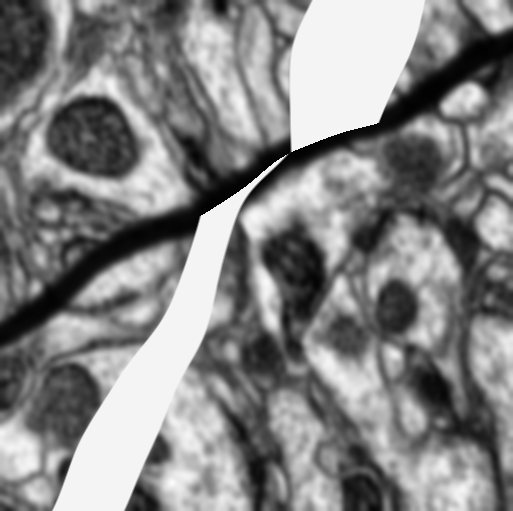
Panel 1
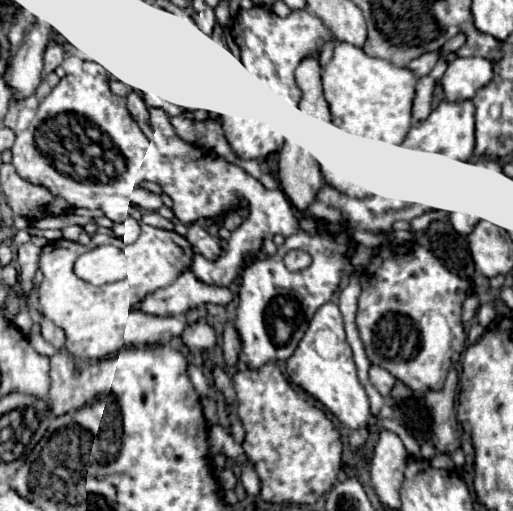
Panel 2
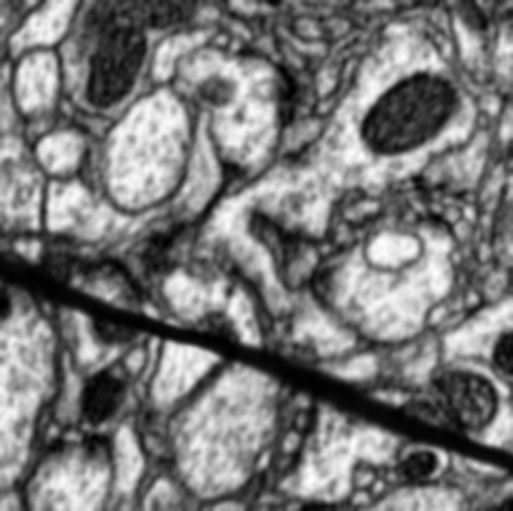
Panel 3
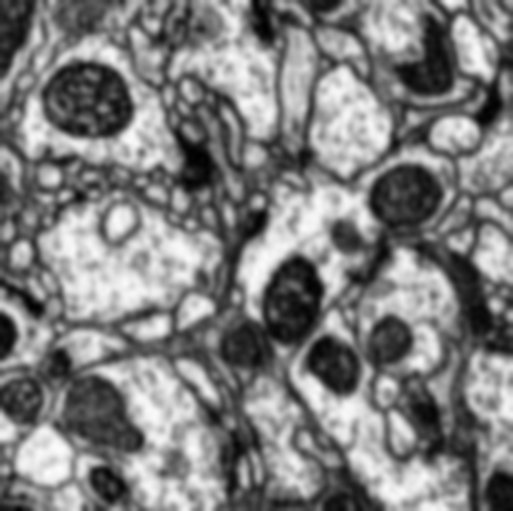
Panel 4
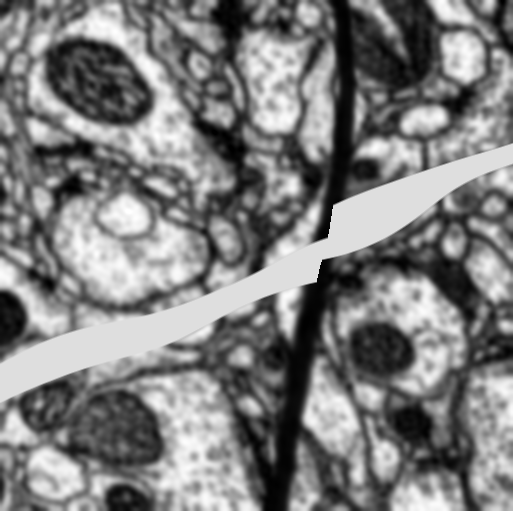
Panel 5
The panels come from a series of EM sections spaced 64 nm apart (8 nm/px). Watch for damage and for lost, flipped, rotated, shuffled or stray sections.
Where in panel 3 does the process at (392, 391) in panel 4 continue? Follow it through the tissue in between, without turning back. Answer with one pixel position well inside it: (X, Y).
(133, 362)

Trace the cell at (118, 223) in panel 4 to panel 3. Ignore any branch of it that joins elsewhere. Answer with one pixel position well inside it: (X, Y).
(390, 249)

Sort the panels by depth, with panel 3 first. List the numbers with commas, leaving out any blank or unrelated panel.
3, 2, 5, 1, 4

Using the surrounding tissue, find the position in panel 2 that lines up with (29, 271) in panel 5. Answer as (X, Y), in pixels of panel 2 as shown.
(12, 326)

